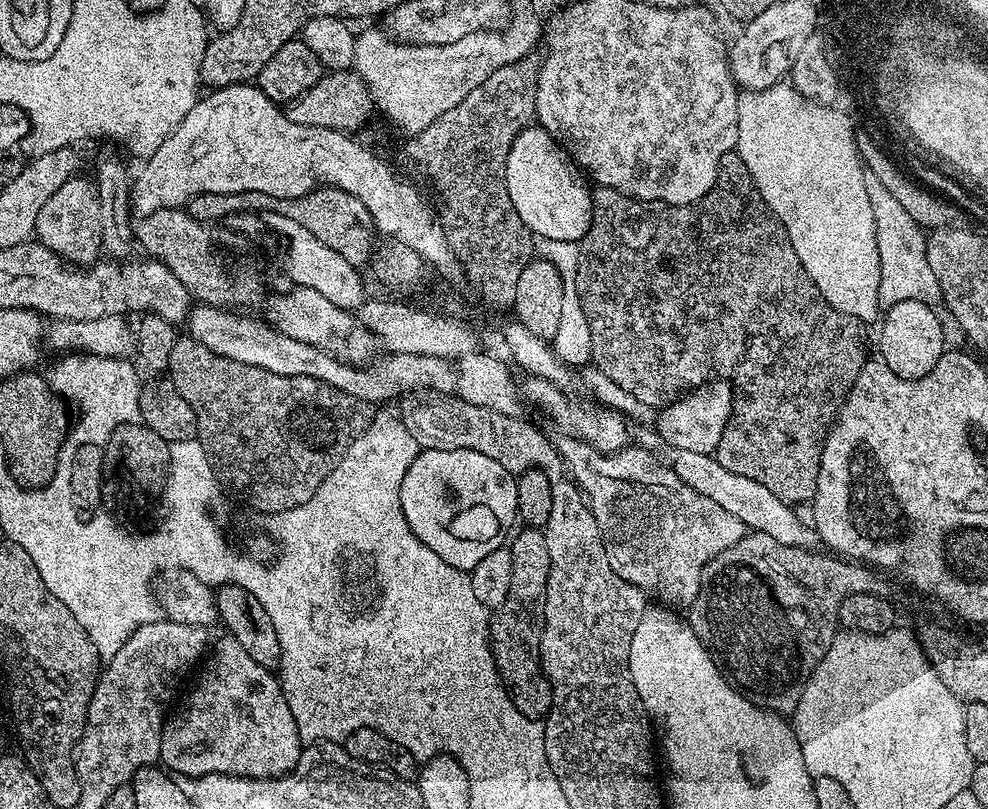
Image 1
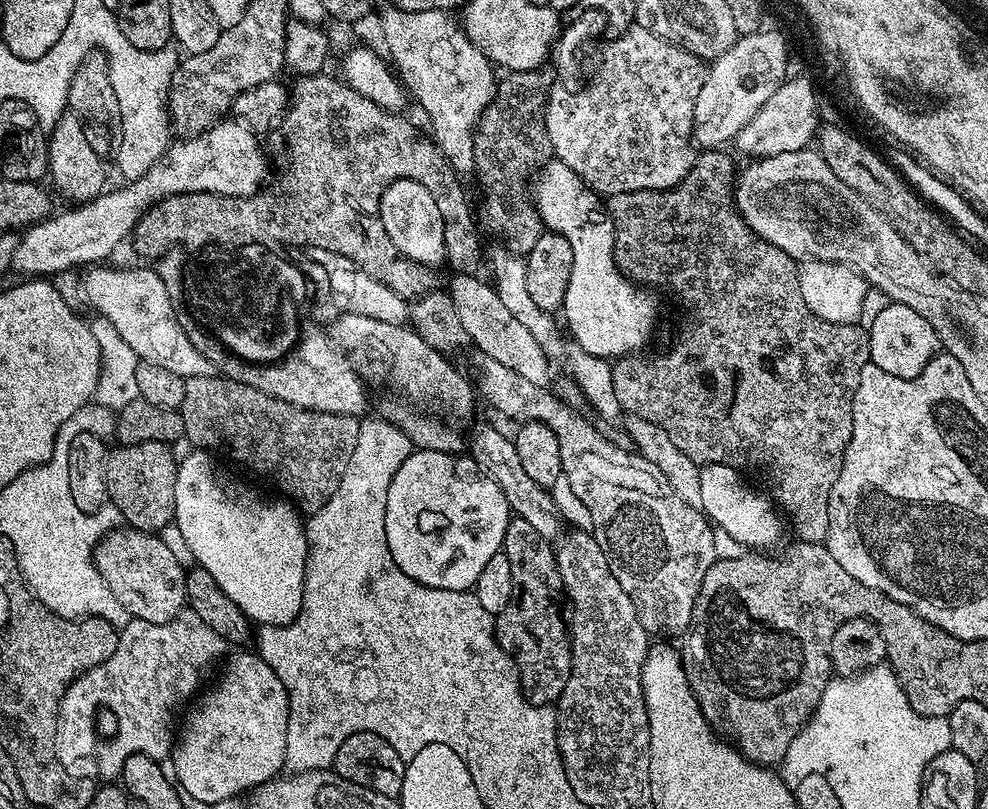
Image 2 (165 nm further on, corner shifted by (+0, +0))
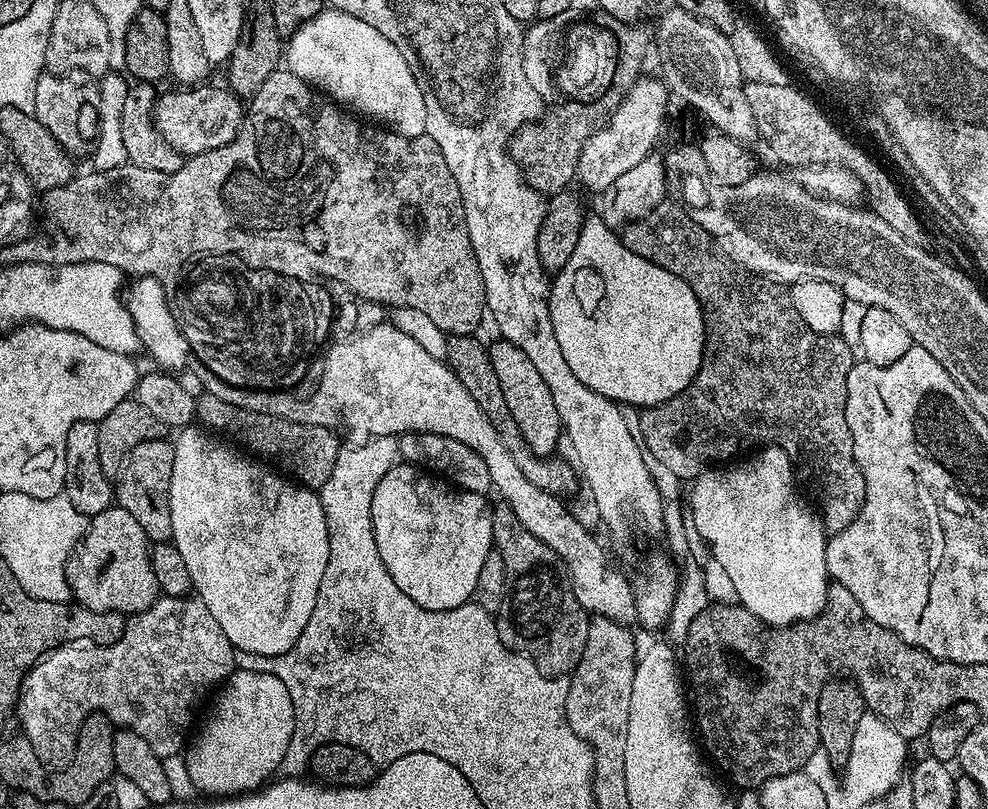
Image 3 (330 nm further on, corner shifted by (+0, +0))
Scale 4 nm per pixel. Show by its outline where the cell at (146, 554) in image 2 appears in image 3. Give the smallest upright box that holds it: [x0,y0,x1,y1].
[64,506,161,614]

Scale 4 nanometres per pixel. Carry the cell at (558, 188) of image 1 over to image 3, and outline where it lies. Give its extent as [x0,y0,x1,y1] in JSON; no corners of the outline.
[548,214,704,410]

